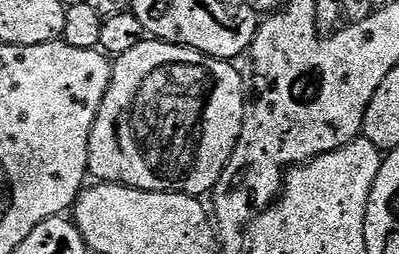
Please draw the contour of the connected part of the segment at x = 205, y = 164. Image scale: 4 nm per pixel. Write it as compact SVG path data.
M143 41L140 45L136 45L136 49L128 49L128 53L117 56L113 60L110 72L110 88L108 93L104 93L104 101L100 105L88 141L89 174L95 180L103 183L119 183L125 187L135 187L141 191L178 191L181 195L195 197L205 196L205 191L206 194L213 192L240 141L240 133L248 110L248 91L244 86L244 75L242 79L241 73L234 66L233 62L208 57L204 53L193 51L191 47L181 47L175 43L163 43L161 41Z

